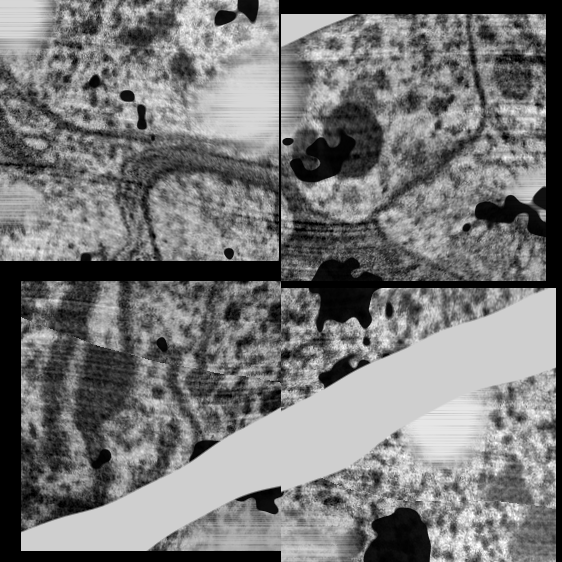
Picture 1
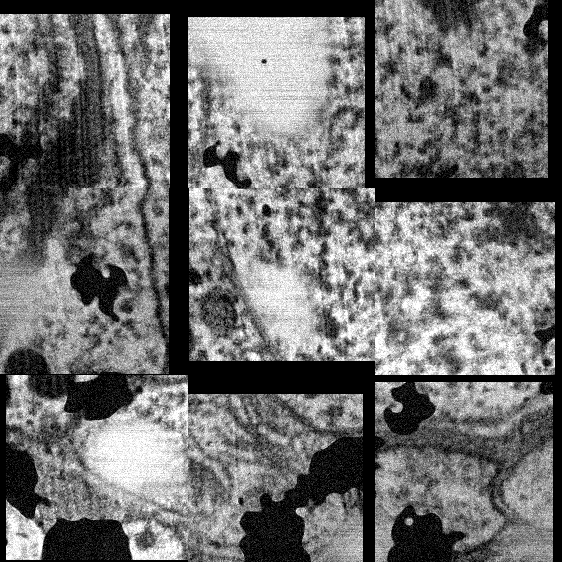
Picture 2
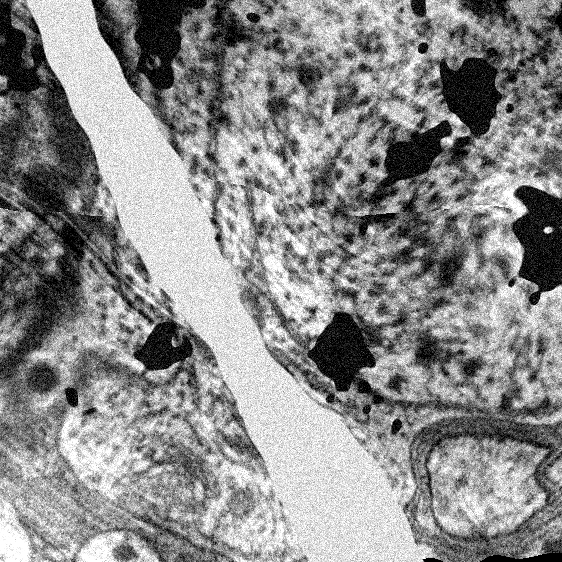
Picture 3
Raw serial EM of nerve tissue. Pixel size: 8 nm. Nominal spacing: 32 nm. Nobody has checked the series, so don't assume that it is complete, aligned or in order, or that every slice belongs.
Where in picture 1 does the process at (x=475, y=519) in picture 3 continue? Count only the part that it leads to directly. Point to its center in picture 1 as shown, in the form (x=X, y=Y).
(x=215, y=231)

